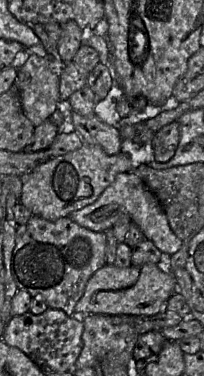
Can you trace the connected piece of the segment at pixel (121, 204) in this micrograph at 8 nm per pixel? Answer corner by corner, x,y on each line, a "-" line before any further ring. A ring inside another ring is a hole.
134,170
119,173
94,203
72,212
68,217
91,231
105,232
112,228
122,215
129,215
132,223
141,229
145,238
152,241
165,256
171,256
182,247
183,241
172,231
159,201

